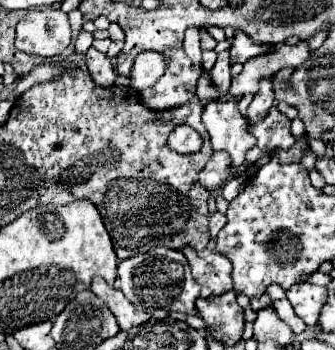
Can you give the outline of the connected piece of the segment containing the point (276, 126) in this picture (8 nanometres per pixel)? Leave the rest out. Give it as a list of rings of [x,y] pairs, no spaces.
[[[277,108],[269,110],[269,116],[263,122],[251,124],[249,132],[257,138],[257,144],[247,152],[247,160],[255,164],[259,158],[267,156],[275,148],[289,150],[295,144],[295,138],[291,136],[291,120],[281,114]]]

